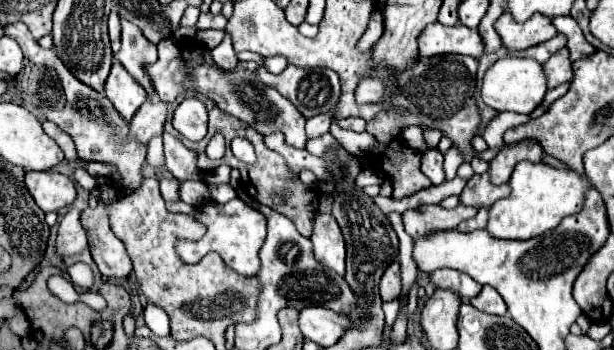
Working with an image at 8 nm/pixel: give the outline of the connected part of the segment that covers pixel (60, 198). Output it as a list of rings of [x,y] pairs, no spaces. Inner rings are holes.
[[[27,172],[25,184],[45,212],[57,212],[71,206],[77,196],[73,180],[59,172]]]

